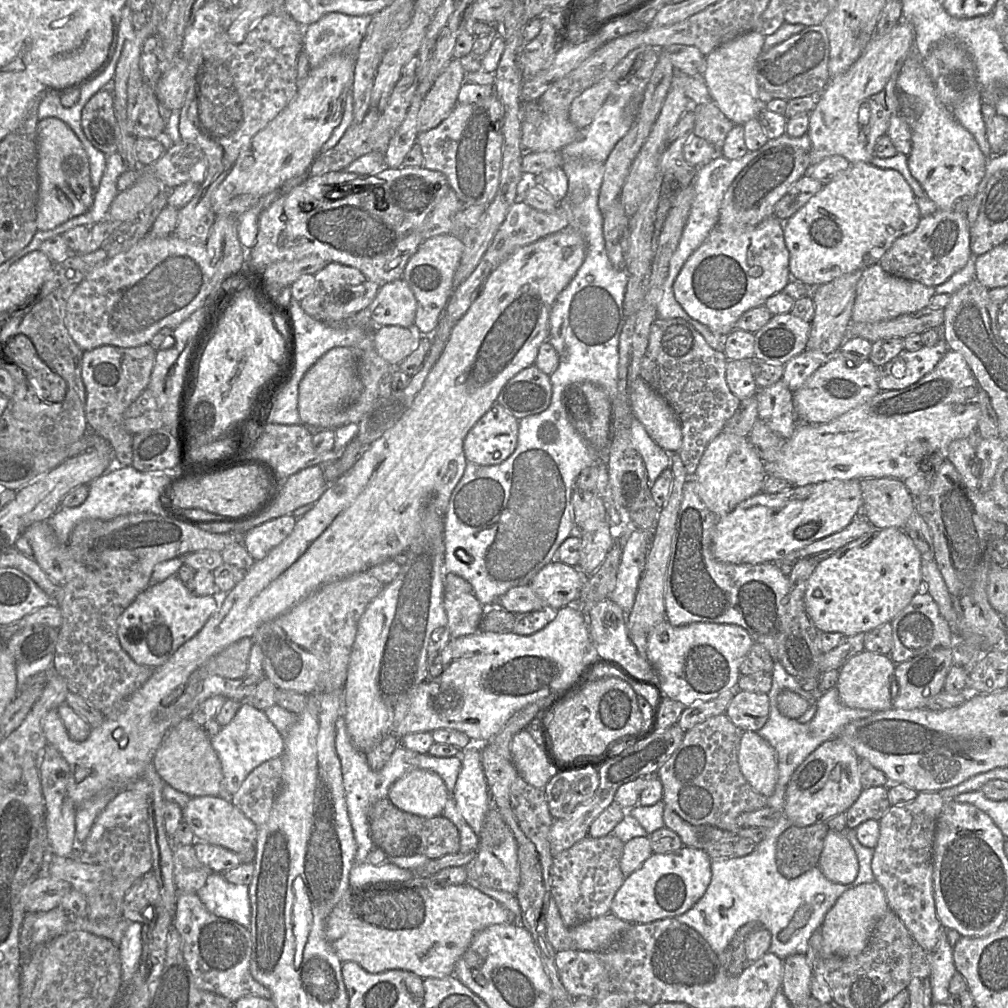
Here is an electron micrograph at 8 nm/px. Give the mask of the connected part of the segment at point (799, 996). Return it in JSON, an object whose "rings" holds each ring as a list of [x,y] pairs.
{"rings":[[[795,954],[783,960],[781,990],[791,1006],[797,1005],[811,996],[812,978],[813,973],[806,955]]]}

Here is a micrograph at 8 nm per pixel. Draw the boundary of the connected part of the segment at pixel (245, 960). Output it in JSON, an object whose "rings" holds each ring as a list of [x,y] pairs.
{"rings":[[[178,893],[173,927],[181,936],[184,960],[199,989],[221,995],[233,1003],[243,996],[271,999],[270,990],[257,982],[250,973],[249,929],[212,914],[194,893]]]}

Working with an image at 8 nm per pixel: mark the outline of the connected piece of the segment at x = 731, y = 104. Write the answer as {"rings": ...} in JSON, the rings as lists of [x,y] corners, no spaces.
{"rings":[[[755,30],[745,32],[734,39],[722,44],[706,55],[702,74],[710,91],[713,101],[734,125],[744,125],[747,121],[757,118],[762,108],[766,107],[759,98],[757,80],[755,76],[755,63],[761,53],[765,37]]]}

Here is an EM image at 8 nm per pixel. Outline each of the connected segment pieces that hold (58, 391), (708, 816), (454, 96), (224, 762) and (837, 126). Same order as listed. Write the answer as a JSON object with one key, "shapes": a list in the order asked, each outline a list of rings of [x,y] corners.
{"shapes":[[[[24,334],[11,337],[4,348],[11,362],[19,366],[39,399],[61,402],[67,391],[65,380],[52,371],[38,356],[32,341]]],[[[725,713],[710,717],[685,733],[679,747],[656,772],[663,785],[664,824],[679,835],[683,846],[706,850],[715,843],[734,843],[739,839],[742,828],[738,817],[742,813],[768,807],[768,797],[756,792],[740,771],[738,749],[743,732]]],[[[453,58],[434,81],[432,87],[425,95],[418,113],[419,132],[428,131],[438,126],[446,119],[458,102],[458,94],[465,82],[466,70],[459,59]]],[[[248,701],[241,704],[231,722],[221,726],[220,732],[212,739],[212,746],[221,763],[223,787],[229,798],[234,795],[246,777],[256,767],[284,752],[284,738],[267,718],[264,711],[257,709]]],[[[901,20],[887,34],[873,37],[861,56],[847,71],[830,78],[819,95],[819,100],[816,100],[815,108],[809,114],[807,133],[811,139],[810,165],[816,165],[832,155],[841,155],[851,163],[859,161],[872,163],[877,139],[886,134],[892,115],[898,114],[896,80],[904,61],[914,49],[914,40],[913,26]]]]}

